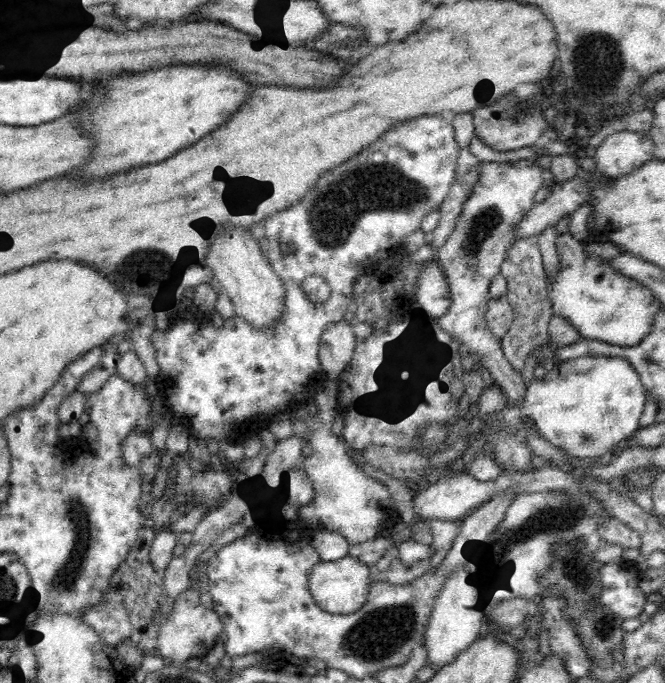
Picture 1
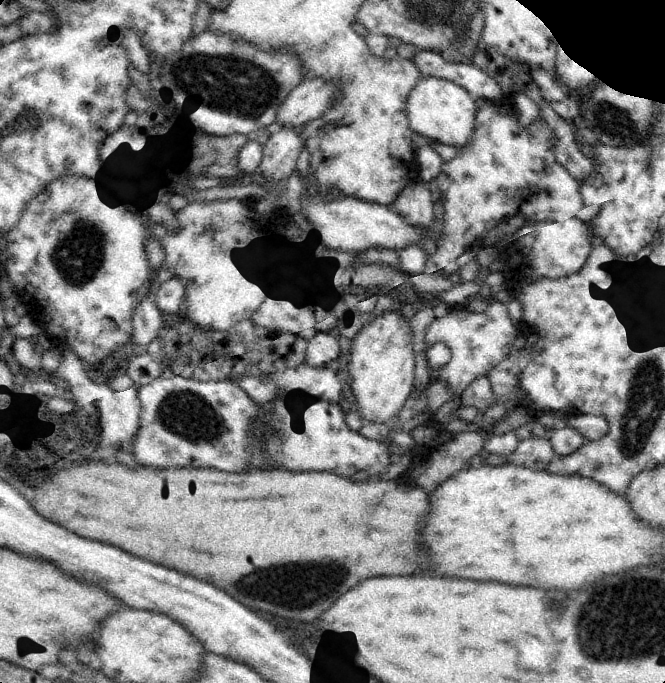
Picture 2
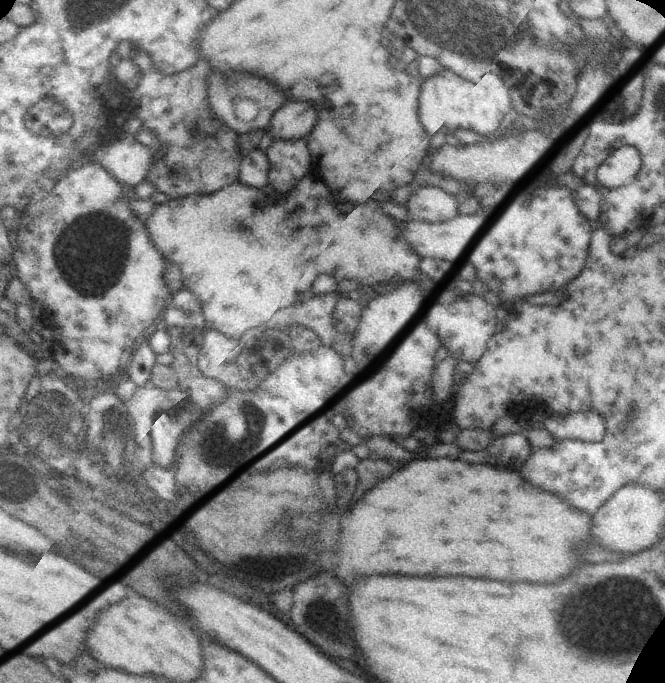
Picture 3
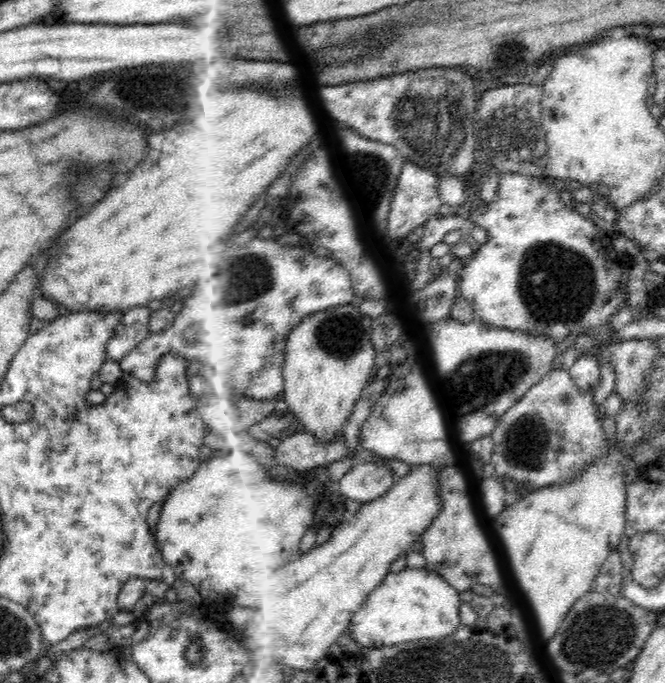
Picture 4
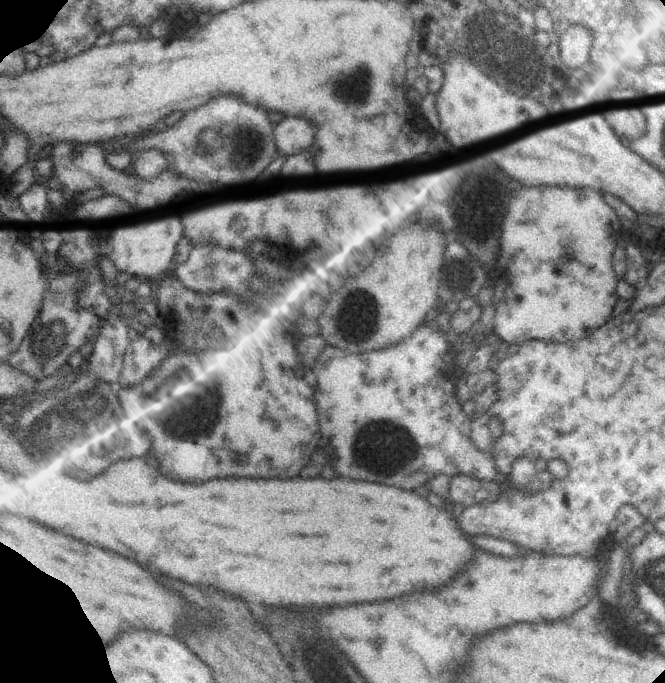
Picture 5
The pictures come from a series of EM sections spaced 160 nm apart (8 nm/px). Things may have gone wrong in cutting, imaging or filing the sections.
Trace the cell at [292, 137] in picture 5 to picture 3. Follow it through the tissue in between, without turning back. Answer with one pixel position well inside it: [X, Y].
[295, 119]

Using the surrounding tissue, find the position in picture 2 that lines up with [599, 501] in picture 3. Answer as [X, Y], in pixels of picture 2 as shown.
[612, 501]

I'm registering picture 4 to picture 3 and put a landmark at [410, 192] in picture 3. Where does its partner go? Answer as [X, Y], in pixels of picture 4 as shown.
[387, 487]

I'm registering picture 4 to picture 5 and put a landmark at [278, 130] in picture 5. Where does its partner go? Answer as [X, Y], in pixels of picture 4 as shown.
[510, 482]

